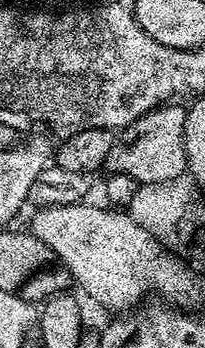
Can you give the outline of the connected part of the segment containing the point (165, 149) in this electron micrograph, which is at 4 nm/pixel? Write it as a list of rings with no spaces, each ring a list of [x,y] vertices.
[[[161,104],[119,131],[118,140],[110,148],[110,156],[106,156],[103,169],[108,174],[134,176],[134,180],[141,184],[172,181],[188,169],[185,128],[185,107],[180,107],[180,104]]]

